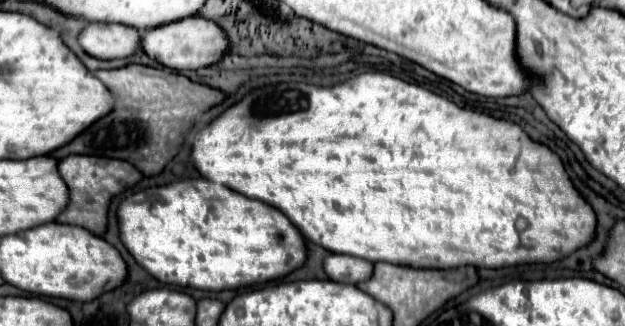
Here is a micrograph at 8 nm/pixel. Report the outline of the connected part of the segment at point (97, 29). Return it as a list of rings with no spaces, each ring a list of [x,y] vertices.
[[[86,24],[80,34],[80,46],[94,58],[116,60],[128,58],[140,50],[142,34],[136,28],[122,24]]]

